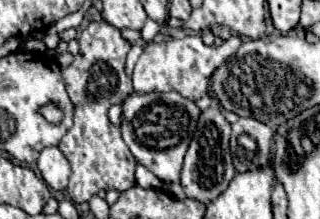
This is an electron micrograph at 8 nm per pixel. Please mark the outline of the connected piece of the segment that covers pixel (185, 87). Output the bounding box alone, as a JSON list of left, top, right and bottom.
[133,34,243,100]

